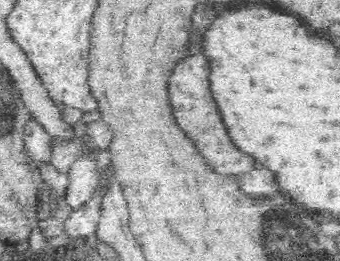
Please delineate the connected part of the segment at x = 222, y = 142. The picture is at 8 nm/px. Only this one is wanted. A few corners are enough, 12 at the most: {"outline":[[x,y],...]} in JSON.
{"outline":[[205,54],[169,78],[179,126],[219,174],[249,172],[213,98]]}

